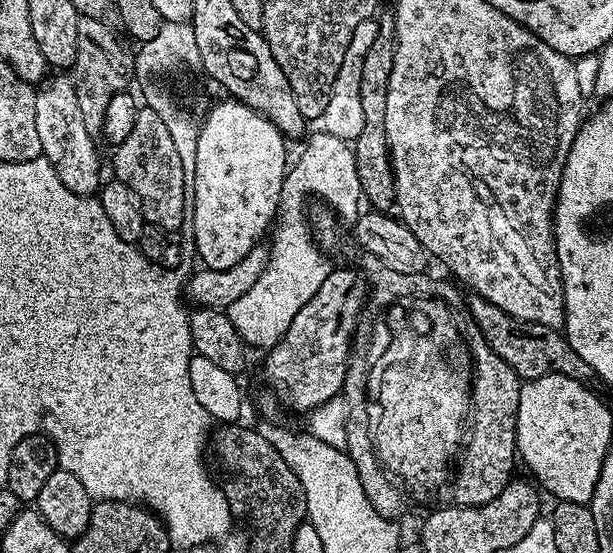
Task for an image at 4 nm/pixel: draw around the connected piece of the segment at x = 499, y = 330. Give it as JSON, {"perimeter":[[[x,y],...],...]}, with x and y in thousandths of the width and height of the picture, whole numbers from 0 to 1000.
{"perimeter":[[[772,532],[763,539],[763,577],[781,590],[788,611],[794,611],[794,626],[801,626],[801,633],[808,633],[808,640],[814,640],[852,689],[886,684],[892,676],[918,676],[925,684],[938,684],[948,694],[961,694],[969,685],[964,662],[958,662],[958,655],[951,655],[951,647],[931,633],[910,595],[886,590],[879,582],[853,584],[847,575],[814,561],[814,553],[794,546],[794,539],[786,535]]]}

